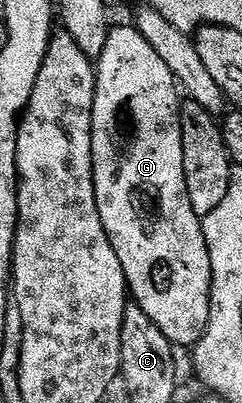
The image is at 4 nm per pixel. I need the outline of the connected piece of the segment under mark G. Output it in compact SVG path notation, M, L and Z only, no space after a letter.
M114 25L107 36L107 44L103 44L101 57L96 59L95 73L97 75L97 87L95 88L95 100L93 101L93 179L95 180L95 200L99 204L99 216L103 220L103 228L111 240L111 248L115 248L115 256L119 256L119 264L123 264L125 273L125 285L132 301L143 310L154 322L155 327L163 332L163 336L174 347L188 346L193 348L202 336L208 324L209 314L209 290L211 276L211 256L207 252L207 244L203 240L203 228L201 219L191 208L191 200L187 196L187 180L183 176L183 136L181 135L181 103L179 85L174 78L166 61L155 52L136 26Z

